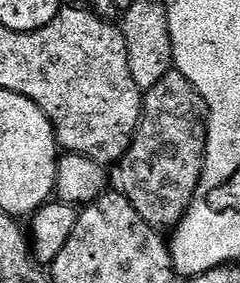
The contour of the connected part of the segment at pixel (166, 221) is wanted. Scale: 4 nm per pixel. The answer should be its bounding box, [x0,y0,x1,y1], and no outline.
[118,69,206,228]

